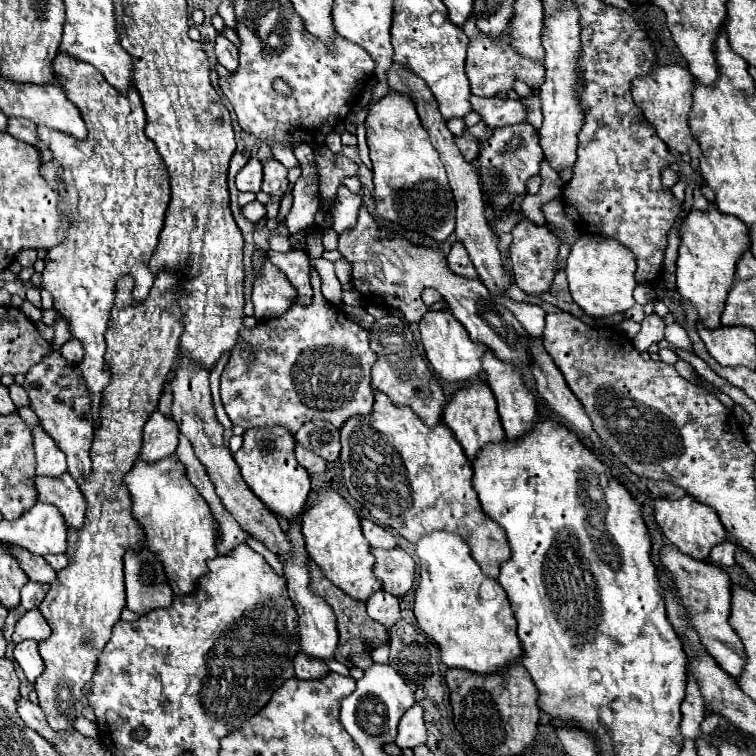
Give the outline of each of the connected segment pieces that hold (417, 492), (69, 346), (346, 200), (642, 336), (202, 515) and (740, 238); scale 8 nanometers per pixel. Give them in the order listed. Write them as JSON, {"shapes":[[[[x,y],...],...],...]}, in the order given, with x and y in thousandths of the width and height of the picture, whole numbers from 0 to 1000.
{"shapes":[[[[500,516],[495,519],[495,524],[497,532],[492,548],[487,548],[484,553],[463,553],[450,569],[450,611],[463,656],[476,669],[481,669],[500,688],[500,693],[524,701],[545,720],[574,701],[593,701],[598,706],[606,706],[622,722],[622,733],[632,743],[638,757],[648,765],[659,765],[661,749],[675,738],[672,712],[667,701],[648,683],[643,683],[635,669],[632,653],[624,646],[624,616],[611,598],[611,590],[587,561],[566,566],[550,553],[542,540],[521,537],[516,526],[511,521],[503,521]]],[[[93,447],[82,460],[79,466],[85,468],[85,474],[93,479],[93,481],[103,481],[108,474],[111,474],[111,458],[106,450],[101,447]]],[[[458,246],[447,249],[447,262],[442,267],[442,272],[437,275],[439,291],[442,291],[442,304],[450,310],[458,302],[466,302],[471,296],[471,283],[479,272],[479,265],[474,257],[466,257]]],[[[862,415],[849,423],[849,437],[839,447],[839,458],[854,466],[862,455],[870,455],[878,447],[878,426],[873,418]]],[[[230,603],[201,614],[180,608],[164,630],[164,643],[175,659],[175,683],[193,706],[193,725],[217,749],[228,783],[251,786],[259,780],[262,765],[272,759],[272,741],[288,735],[283,712],[286,688],[272,661],[251,640],[243,614]]],[[[944,270],[931,280],[915,275],[899,299],[899,325],[894,344],[894,378],[913,397],[934,434],[950,434],[960,392],[971,376],[974,349],[992,325],[989,299],[974,286],[955,283]]]]}

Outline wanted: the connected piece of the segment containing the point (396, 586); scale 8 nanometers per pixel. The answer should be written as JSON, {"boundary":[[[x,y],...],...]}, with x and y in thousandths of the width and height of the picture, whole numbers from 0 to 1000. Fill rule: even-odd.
{"boundary":[[[532,725],[492,728],[497,746],[495,759],[508,772],[508,780],[519,788],[534,788],[548,772],[550,743]]]}

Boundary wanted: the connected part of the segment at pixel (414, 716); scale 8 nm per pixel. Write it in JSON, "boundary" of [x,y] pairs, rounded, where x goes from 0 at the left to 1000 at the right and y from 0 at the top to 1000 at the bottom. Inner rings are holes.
{"boundary":[[[548,931],[540,937],[526,958],[526,976],[524,984],[529,989],[550,989],[563,981],[563,960],[558,952],[558,937]]]}

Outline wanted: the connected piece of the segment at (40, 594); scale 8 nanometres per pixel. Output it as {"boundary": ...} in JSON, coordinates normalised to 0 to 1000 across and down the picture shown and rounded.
{"boundary":[[[37,770],[32,778],[29,778],[29,802],[34,807],[45,807],[53,802],[53,796],[58,794],[61,783],[63,783],[63,772],[53,772],[53,770]]]}

